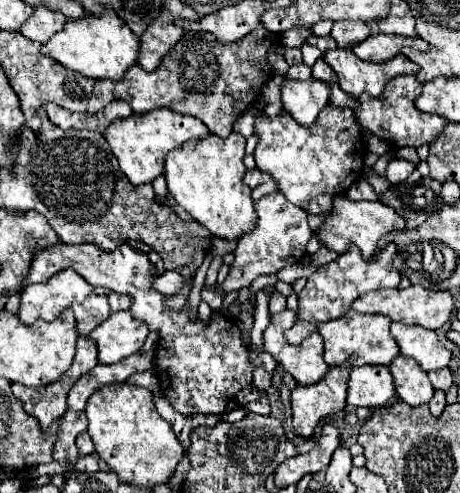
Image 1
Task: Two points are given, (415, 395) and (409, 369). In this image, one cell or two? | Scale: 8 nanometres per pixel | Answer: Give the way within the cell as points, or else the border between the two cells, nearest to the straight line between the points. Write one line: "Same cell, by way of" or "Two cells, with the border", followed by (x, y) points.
Same cell, by way of (414, 382)

